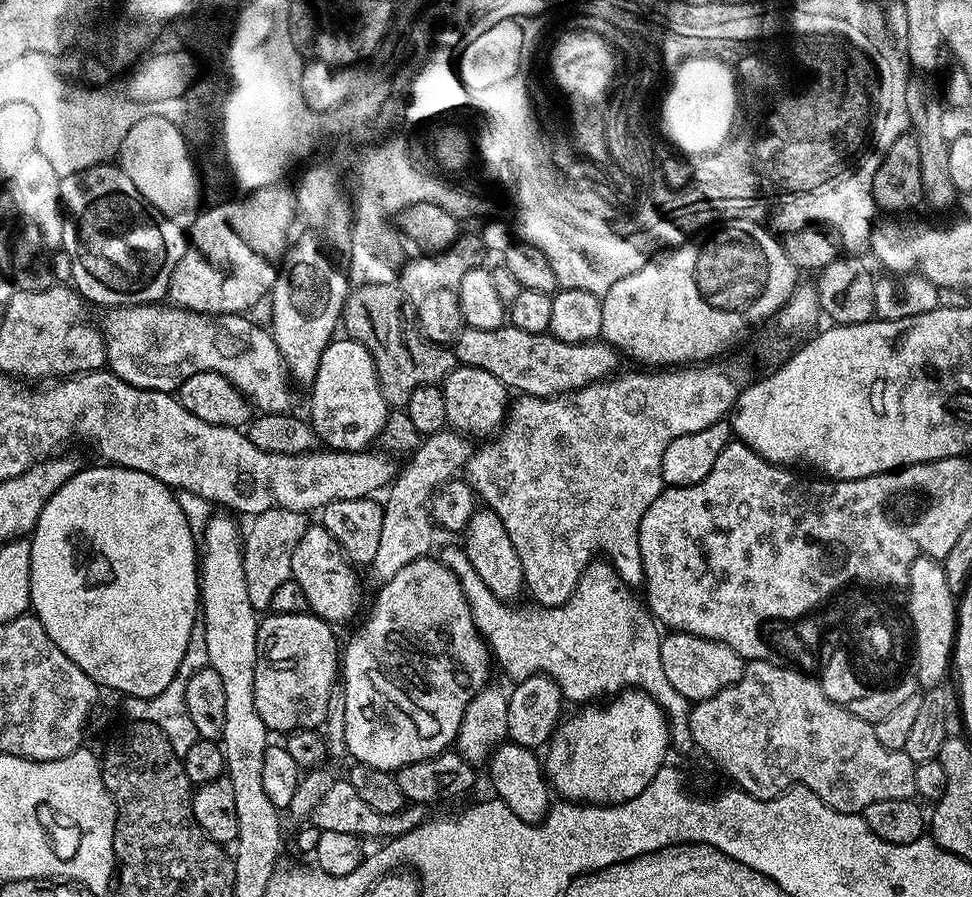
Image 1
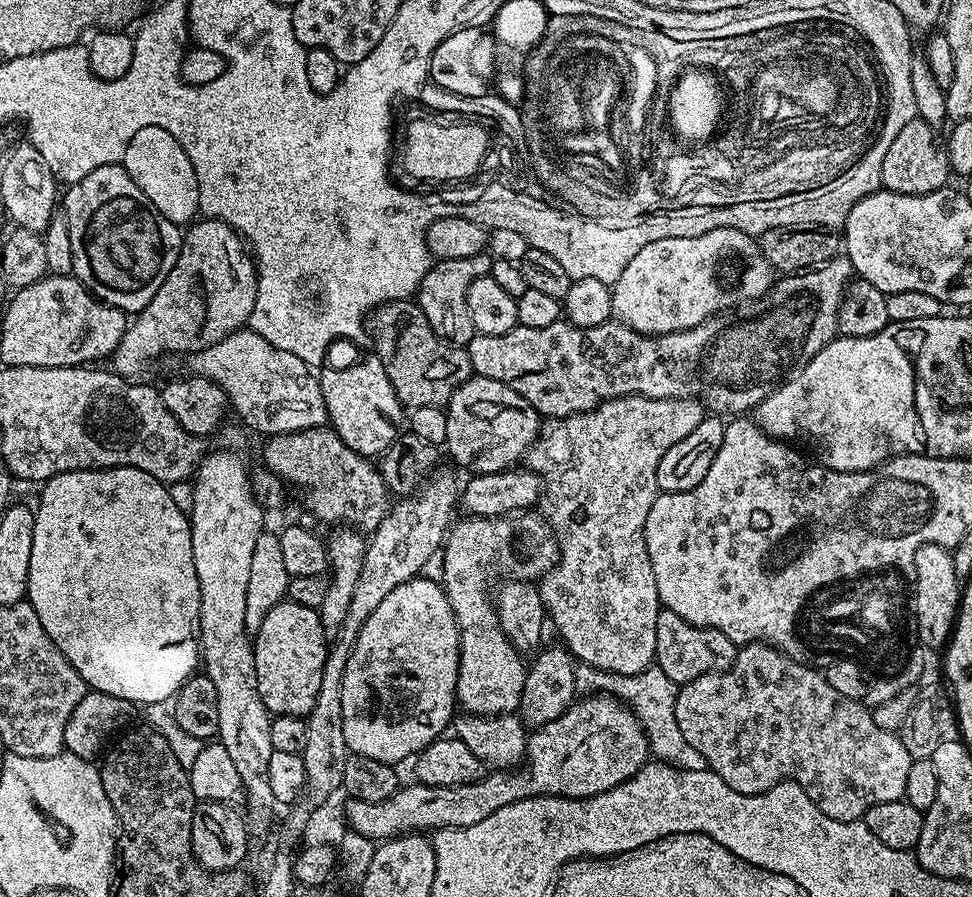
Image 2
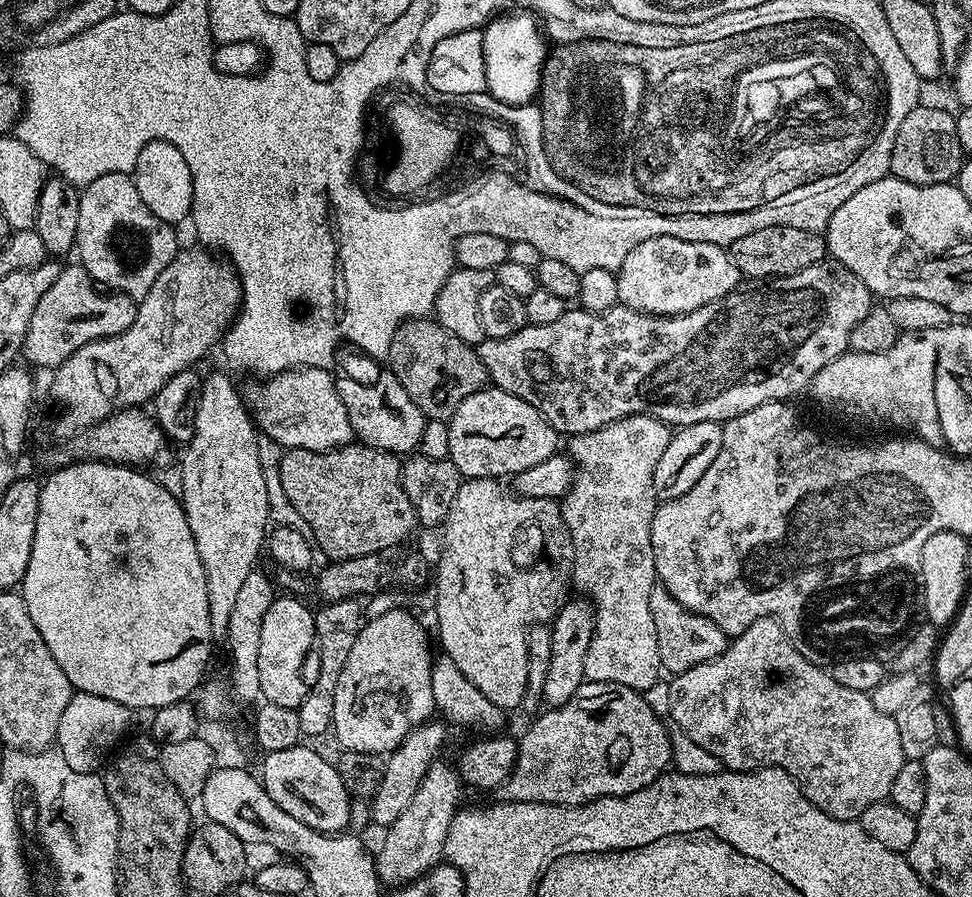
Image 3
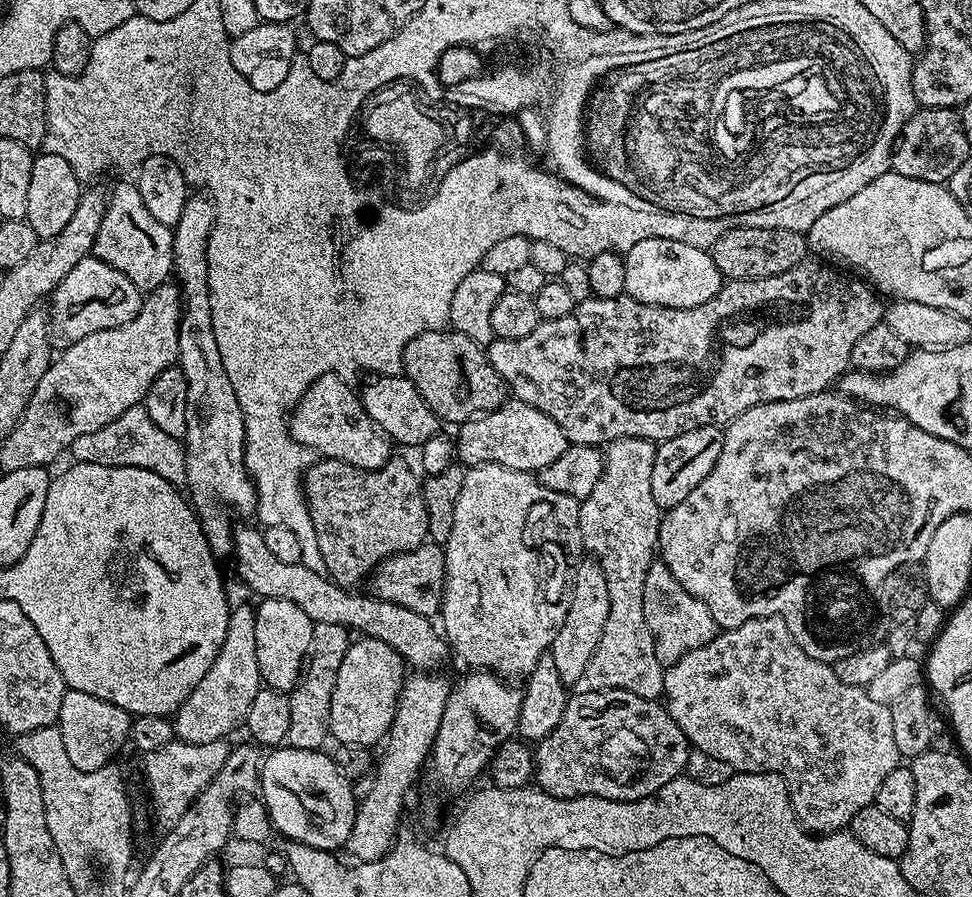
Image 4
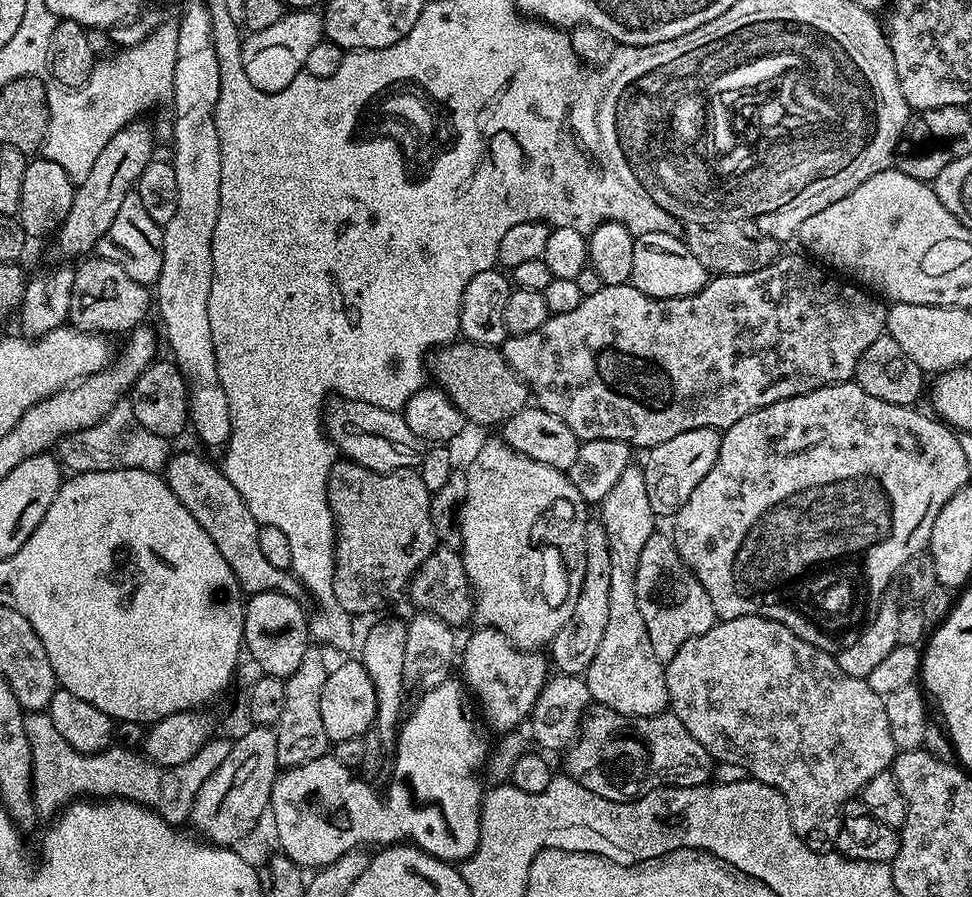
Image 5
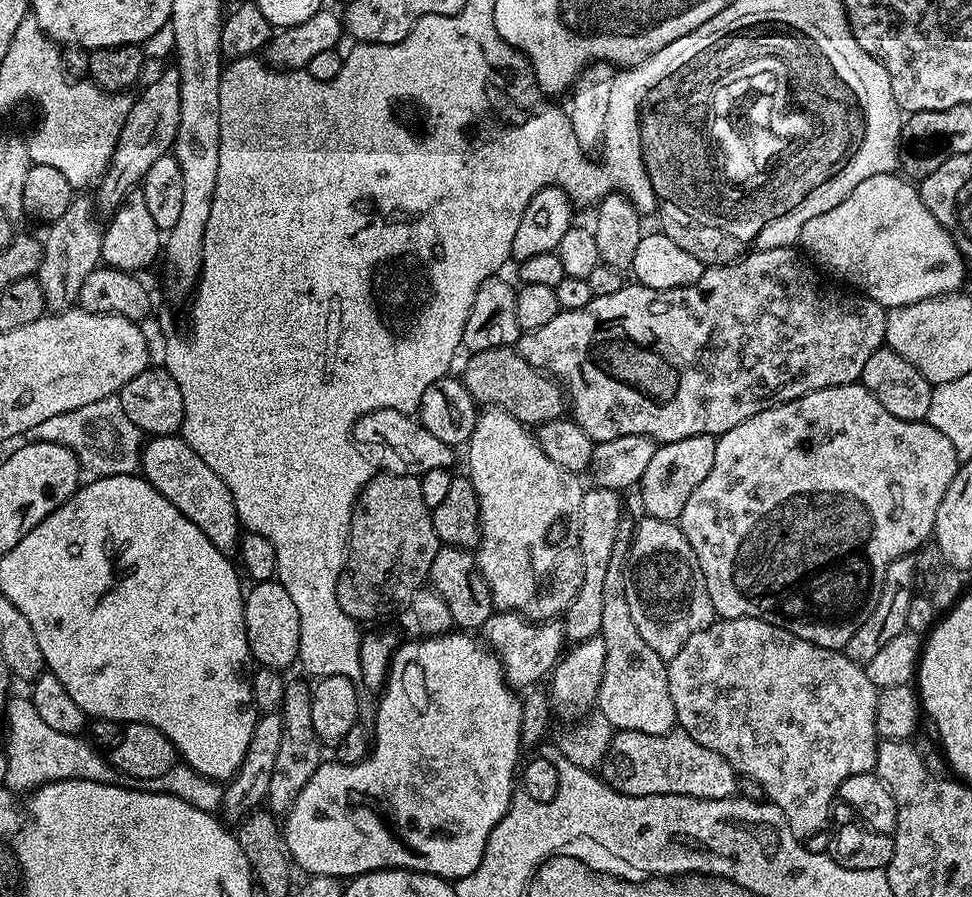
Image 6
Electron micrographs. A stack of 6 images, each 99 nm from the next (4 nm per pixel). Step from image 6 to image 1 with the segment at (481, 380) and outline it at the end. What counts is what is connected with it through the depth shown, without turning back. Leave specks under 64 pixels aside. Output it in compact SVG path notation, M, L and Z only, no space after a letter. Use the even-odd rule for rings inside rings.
M399 283L362 284L353 287L348 293L347 302L344 303L342 328L343 331L348 331L345 333L351 339L362 342L362 346L366 346L366 350L370 350L370 354L374 358L382 398L386 398L388 407L392 410L407 409L410 394L414 394L414 390L418 390L418 386L439 385L458 364L455 351L431 343L426 339L417 321L416 312L408 305L408 300L404 296L404 291L400 289Z

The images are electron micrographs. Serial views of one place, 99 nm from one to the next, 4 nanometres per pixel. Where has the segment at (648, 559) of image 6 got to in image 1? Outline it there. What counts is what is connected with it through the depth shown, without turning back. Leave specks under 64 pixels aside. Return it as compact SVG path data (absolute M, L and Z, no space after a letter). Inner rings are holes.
M669 631L660 641L660 657L670 686L689 702L714 698L714 694L726 690L726 686L734 686L734 682L742 678L746 663L743 656L726 646L726 642L707 640L689 632Z

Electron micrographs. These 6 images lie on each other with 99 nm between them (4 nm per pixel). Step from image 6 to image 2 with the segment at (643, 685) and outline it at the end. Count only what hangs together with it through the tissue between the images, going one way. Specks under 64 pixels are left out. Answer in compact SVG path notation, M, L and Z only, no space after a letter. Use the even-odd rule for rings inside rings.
M623 396L614 398L599 404L589 412L579 412L569 416L557 416L548 418L541 423L540 433L536 435L536 441L528 447L526 467L529 471L540 476L544 483L544 494L538 505L544 520L552 527L556 535L556 541L560 547L560 559L548 571L548 575L539 581L540 597L544 603L547 619L560 631L563 643L569 652L581 665L597 668L603 672L613 672L619 676L633 676L653 667L656 659L656 643L658 642L658 614L662 610L658 598L658 582L654 582L654 570L650 566L650 554L646 550L644 541L644 527L646 526L646 514L650 514L650 506L654 506L658 489L658 462L662 462L662 454L674 446L674 442L682 442L698 422L702 422L706 415L706 409L699 400L675 400L674 398L646 398L645 396Z

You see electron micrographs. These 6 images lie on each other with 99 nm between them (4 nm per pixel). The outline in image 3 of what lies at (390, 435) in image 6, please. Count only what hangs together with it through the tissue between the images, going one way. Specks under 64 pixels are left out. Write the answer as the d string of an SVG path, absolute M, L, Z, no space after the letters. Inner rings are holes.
M297 368L279 372L276 376L269 376L260 382L260 385L246 396L248 410L257 429L284 450L301 448L315 452L329 452L331 448L343 448L344 445L353 443L354 433L350 426L350 414L346 414L346 406L338 394L336 380L332 374L326 368Z

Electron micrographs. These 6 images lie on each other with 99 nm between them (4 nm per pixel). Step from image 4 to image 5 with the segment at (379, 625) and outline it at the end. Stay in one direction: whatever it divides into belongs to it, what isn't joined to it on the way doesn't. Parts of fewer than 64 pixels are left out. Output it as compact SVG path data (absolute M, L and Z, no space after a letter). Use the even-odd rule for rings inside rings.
M180 452L169 455L168 464L162 473L164 480L174 490L174 498L190 510L194 522L210 534L214 546L222 553L222 558L234 570L234 578L245 593L281 592L290 598L300 600L305 595L304 586L297 576L287 568L273 566L258 547L258 534L262 525L250 514L250 506L242 502L242 494L230 486L230 478L219 467L216 468L204 456L196 452Z

